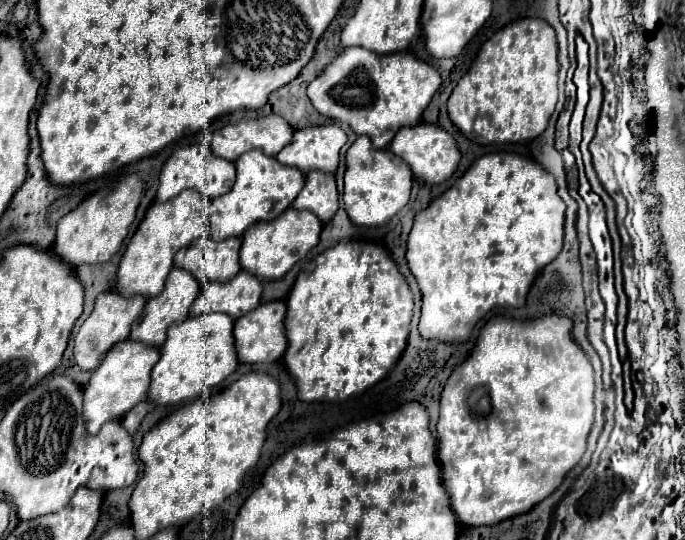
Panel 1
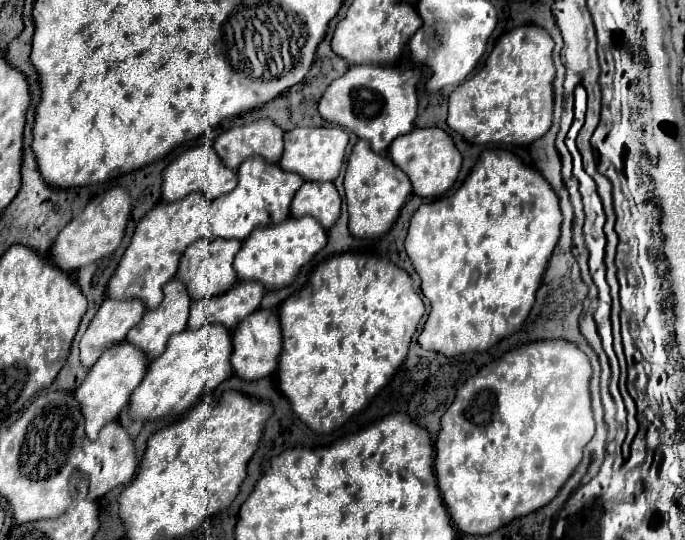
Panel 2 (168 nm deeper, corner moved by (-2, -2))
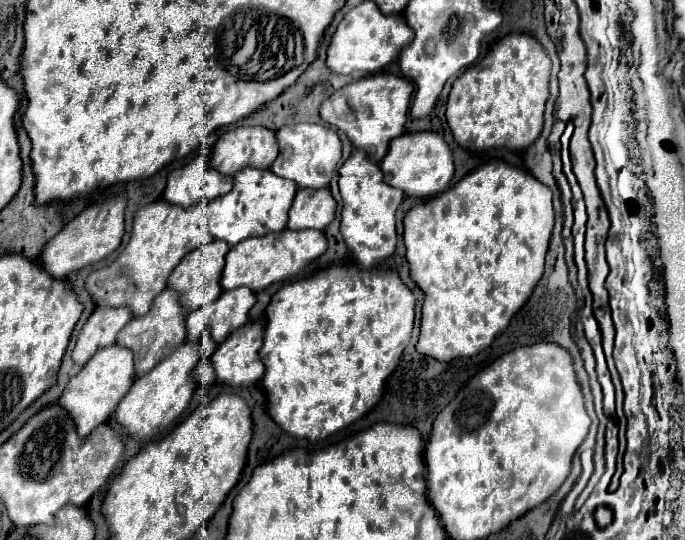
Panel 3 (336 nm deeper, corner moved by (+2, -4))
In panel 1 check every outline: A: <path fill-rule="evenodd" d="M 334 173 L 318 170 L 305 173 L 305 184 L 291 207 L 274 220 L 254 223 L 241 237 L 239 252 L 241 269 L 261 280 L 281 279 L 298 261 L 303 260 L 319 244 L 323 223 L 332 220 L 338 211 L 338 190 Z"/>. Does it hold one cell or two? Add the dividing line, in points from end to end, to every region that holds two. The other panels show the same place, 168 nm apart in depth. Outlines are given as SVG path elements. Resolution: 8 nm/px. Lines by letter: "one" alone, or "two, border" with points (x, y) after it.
A: two, border (291, 207), (308, 209), (323, 222)

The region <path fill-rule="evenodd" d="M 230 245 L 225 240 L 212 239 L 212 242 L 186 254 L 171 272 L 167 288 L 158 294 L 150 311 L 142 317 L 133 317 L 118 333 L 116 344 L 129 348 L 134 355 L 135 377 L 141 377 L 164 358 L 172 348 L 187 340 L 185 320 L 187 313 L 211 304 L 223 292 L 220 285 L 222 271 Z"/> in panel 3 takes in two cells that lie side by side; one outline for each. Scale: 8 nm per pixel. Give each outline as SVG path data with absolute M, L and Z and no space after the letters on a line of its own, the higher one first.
M212 239L212 242L186 254L171 272L167 287L176 289L176 292L180 293L180 302L184 305L186 313L193 312L205 304L211 304L220 297L223 292L220 280L229 251L231 247L225 240Z
M167 287L154 299L150 311L142 317L133 317L118 333L116 344L129 348L134 355L135 377L141 377L164 358L172 348L187 340L185 320L187 313L180 302L180 293Z

